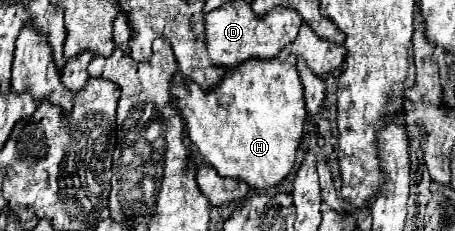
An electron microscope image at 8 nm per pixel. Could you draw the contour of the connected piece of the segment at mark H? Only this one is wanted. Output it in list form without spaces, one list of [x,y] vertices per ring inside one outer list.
[[[251,59],[243,63],[239,69],[229,71],[221,79],[221,83],[209,91],[205,91],[199,83],[183,83],[177,79],[177,75],[173,75],[171,105],[183,117],[187,137],[191,139],[191,143],[199,149],[205,161],[217,169],[219,175],[243,179],[249,187],[263,191],[267,187],[275,187],[277,183],[281,183],[293,169],[297,147],[303,135],[303,121],[307,115],[303,87],[295,65],[279,59]]]

